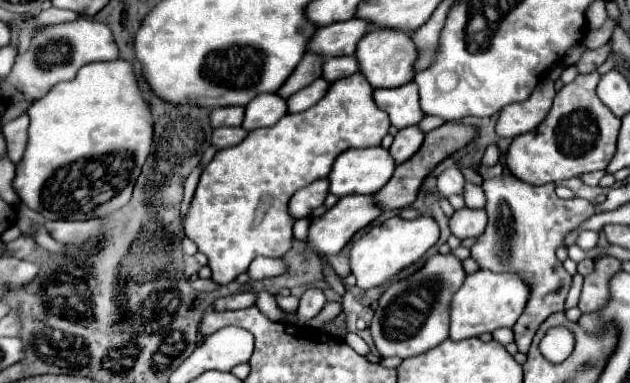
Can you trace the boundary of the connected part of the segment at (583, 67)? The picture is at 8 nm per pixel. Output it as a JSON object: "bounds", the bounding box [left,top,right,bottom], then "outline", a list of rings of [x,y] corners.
{"bounds":[576,42,611,74],"outline":[[[607,42],[598,49],[586,49],[576,64],[579,74],[587,74],[596,70],[607,59],[610,48],[611,43]]]}

